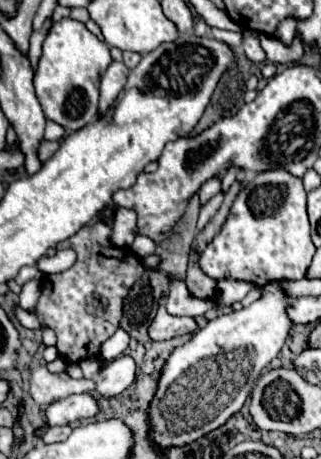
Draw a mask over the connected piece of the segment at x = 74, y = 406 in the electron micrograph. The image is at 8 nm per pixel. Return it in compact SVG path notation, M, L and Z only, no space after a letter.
M89 393L65 397L47 407L47 427L43 427L39 431L39 435L43 435L53 425L69 425L73 421L93 419L97 413L99 413L97 397L93 397Z

